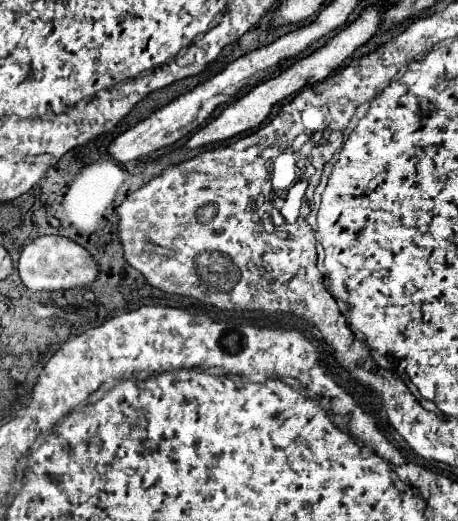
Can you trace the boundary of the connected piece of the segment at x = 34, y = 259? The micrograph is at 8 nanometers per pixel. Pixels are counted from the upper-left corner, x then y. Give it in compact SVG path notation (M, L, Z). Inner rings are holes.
M56 235L38 237L30 245L26 245L20 253L16 269L18 269L22 283L32 291L44 291L44 289L56 291L56 289L70 289L70 287L78 287L78 285L88 285L100 273L100 267L96 265L92 255L84 247L80 247L78 243L74 243L66 237L56 237Z

